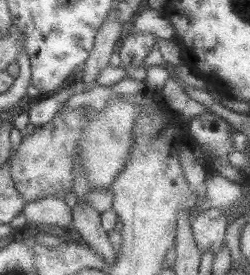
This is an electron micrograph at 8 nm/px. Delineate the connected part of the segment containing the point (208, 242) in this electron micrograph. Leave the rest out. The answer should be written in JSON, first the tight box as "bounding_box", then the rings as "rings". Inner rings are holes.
{"bounding_box":[193,209,229,255],"rings":[[[207,209],[193,220],[194,241],[197,241],[202,255],[207,251],[217,253],[224,245],[228,245],[228,228],[229,218],[221,209]]]}

